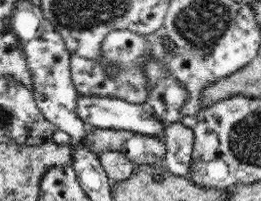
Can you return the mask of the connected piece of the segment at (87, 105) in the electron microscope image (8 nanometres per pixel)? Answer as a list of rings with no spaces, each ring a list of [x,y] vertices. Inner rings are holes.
[[[84,95],[76,100],[76,115],[87,127],[123,129],[165,140],[166,122],[146,104],[129,103],[119,98]]]

